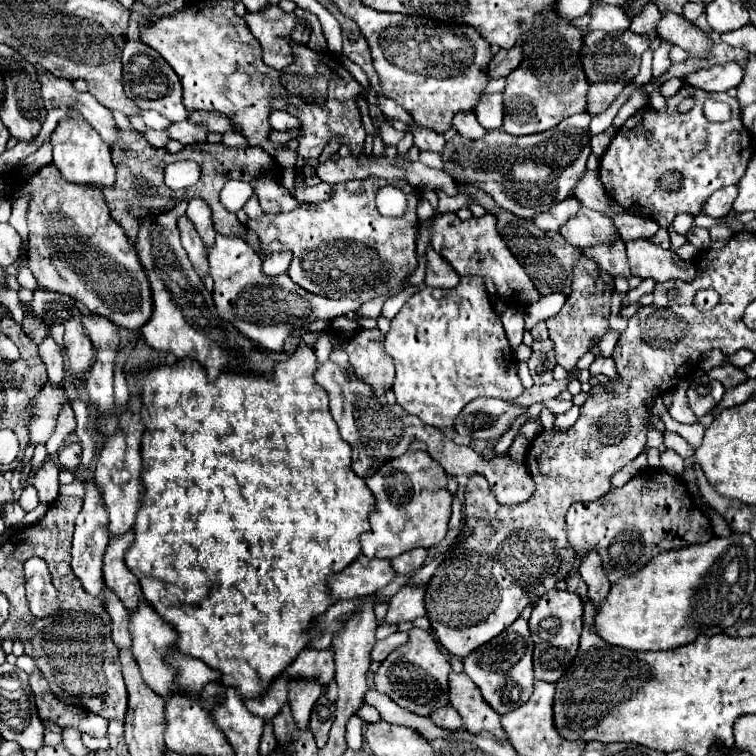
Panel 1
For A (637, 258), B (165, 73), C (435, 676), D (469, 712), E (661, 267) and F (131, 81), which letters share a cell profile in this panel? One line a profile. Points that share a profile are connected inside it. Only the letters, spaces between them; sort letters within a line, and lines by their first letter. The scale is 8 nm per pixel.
A E
B F
C
D

